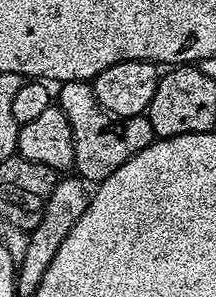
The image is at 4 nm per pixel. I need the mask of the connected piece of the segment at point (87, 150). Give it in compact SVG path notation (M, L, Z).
M71 81L60 84L56 90L56 106L61 108L67 121L71 121L71 137L75 149L73 167L86 184L102 183L107 177L111 177L111 173L115 173L115 169L119 169L119 165L131 161L135 153L143 153L143 149L153 143L155 136L148 114L119 117L103 109L103 105L99 105L95 97L92 82Z

